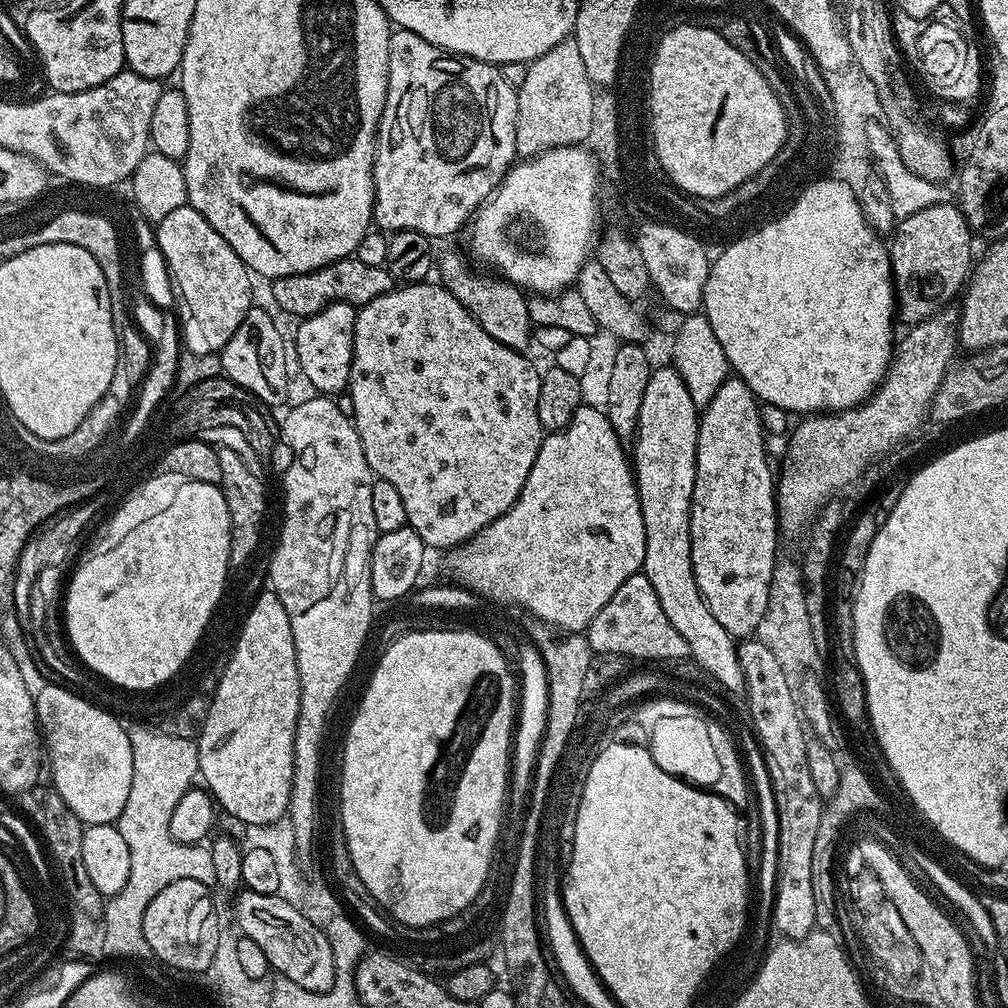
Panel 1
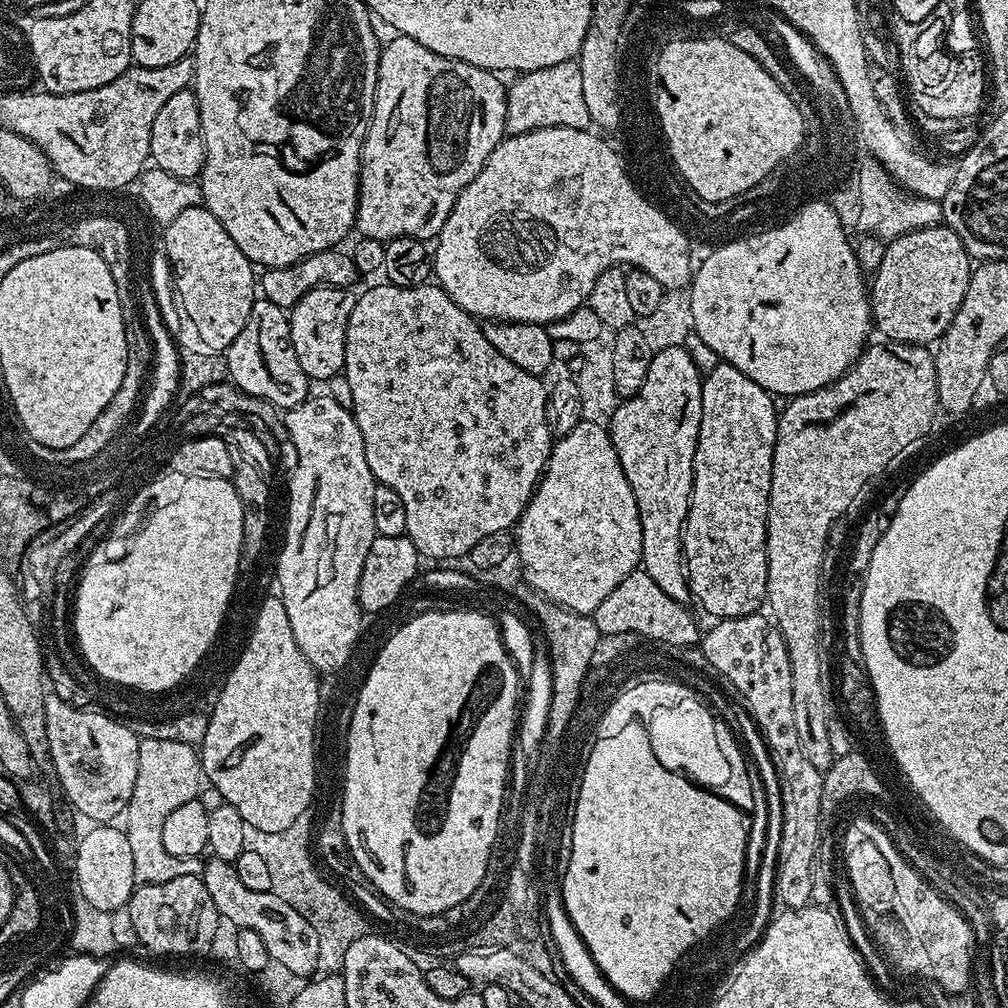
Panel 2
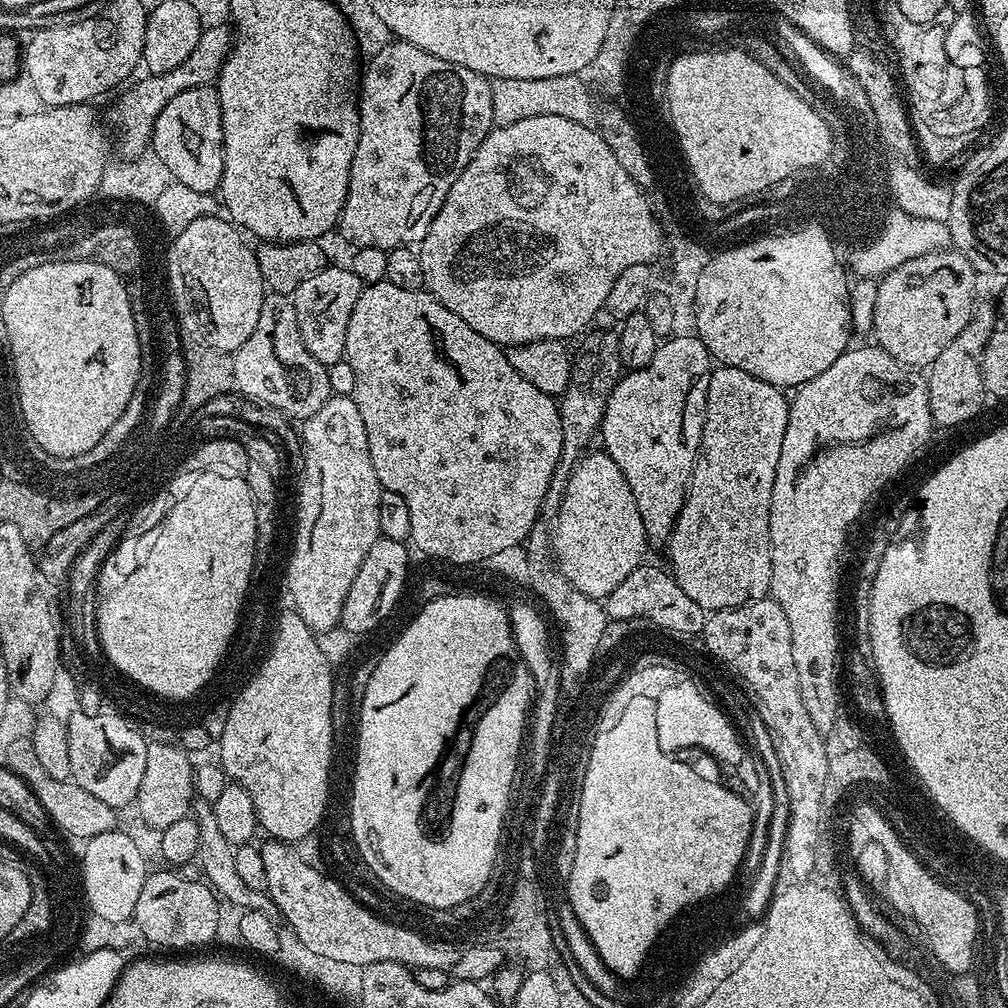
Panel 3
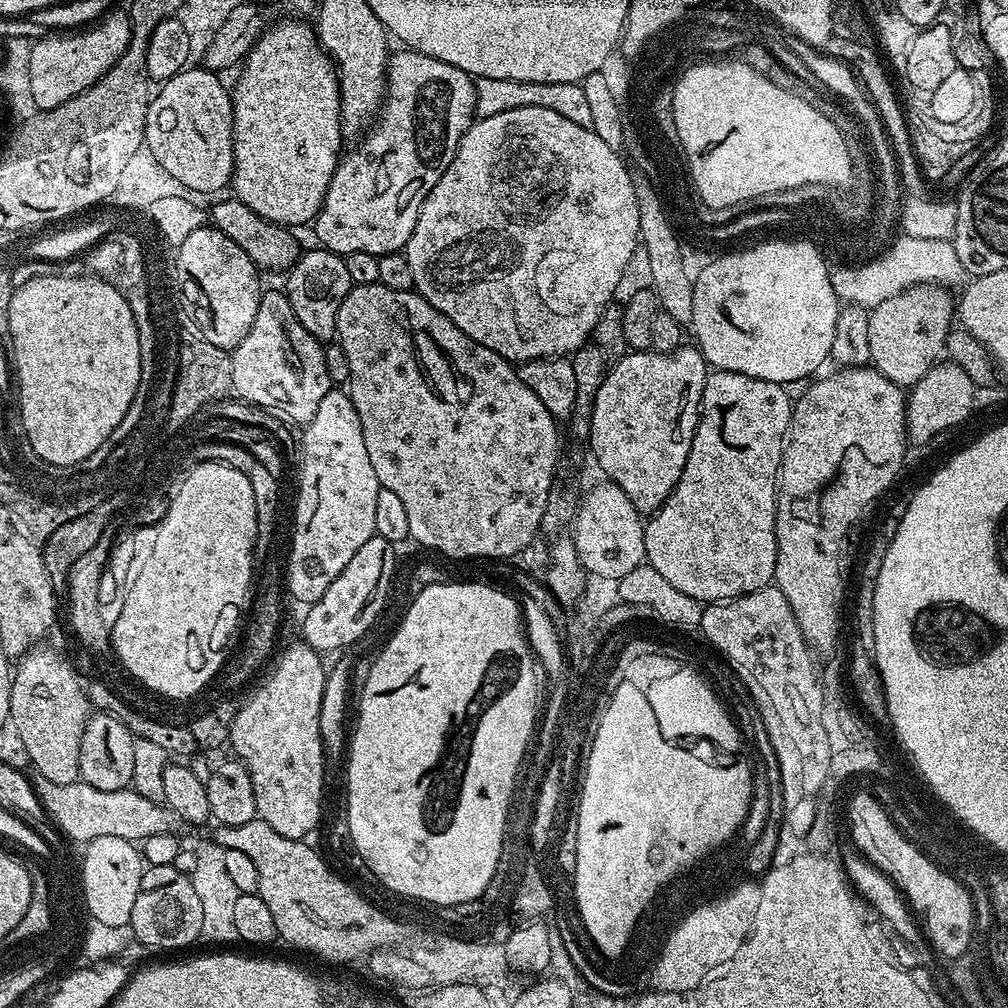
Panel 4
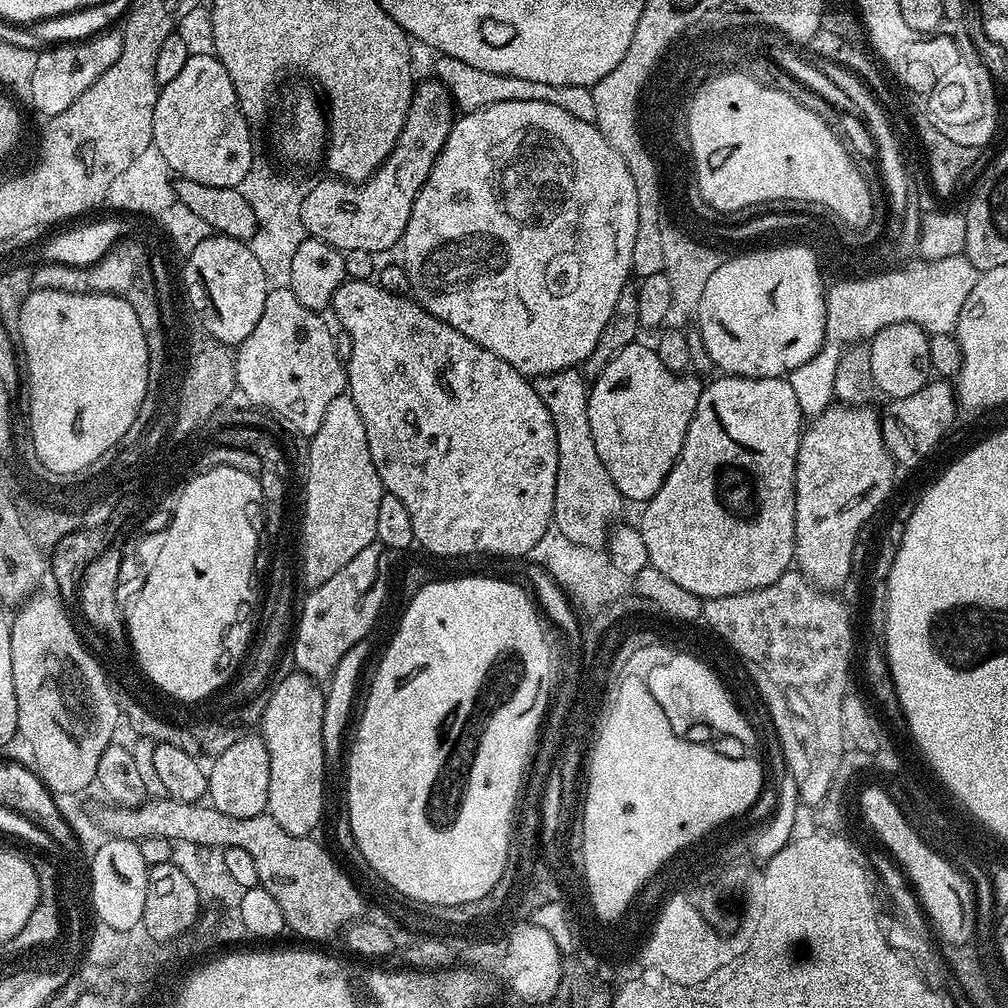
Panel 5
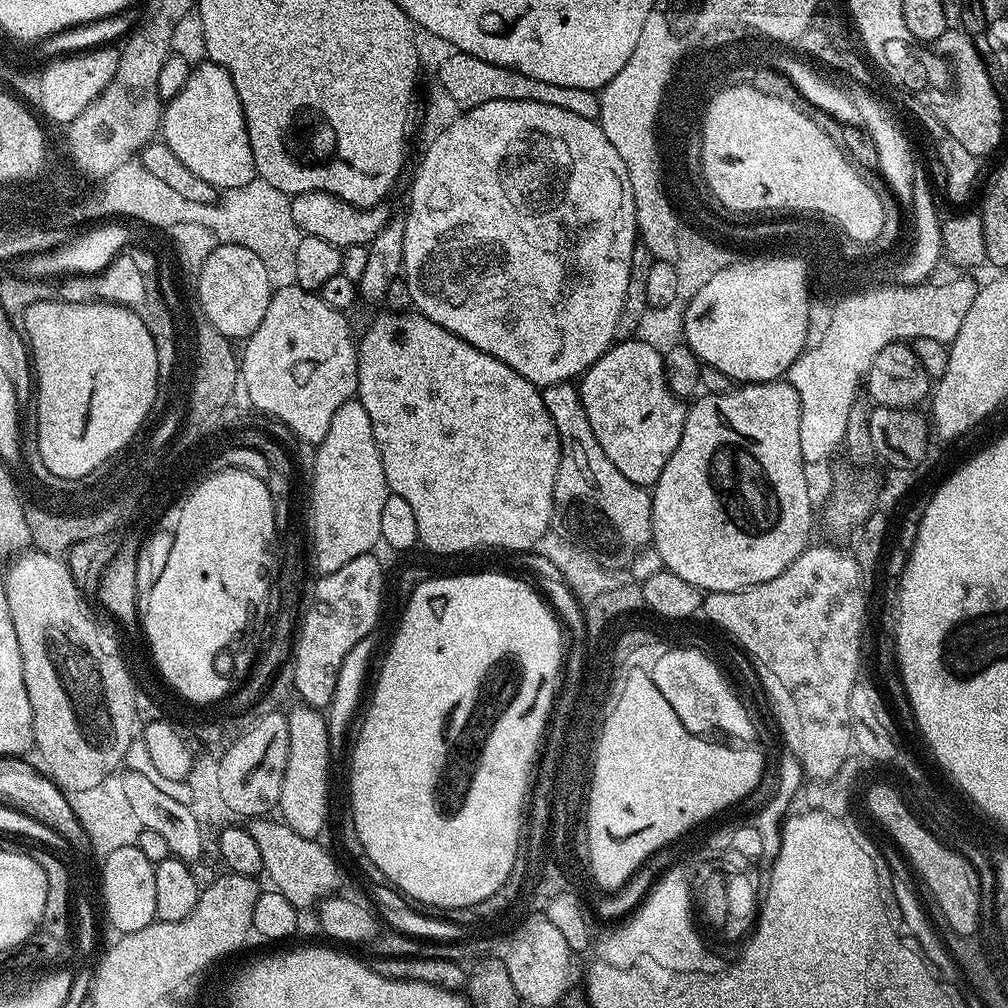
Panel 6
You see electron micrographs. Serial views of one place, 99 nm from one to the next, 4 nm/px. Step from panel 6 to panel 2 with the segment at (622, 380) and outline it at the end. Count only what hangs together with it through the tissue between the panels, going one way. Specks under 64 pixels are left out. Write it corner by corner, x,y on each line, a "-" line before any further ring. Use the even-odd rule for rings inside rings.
670,346
661,352
653,352
650,370
646,370
646,382
627,398
621,399
614,410
610,431
618,462
626,474
626,482
634,490
634,502
638,502
642,522
642,570
658,582
658,586
670,598
684,602
689,599
688,574
684,567
684,523
692,501
692,463
698,442
698,430
702,422
701,370
695,365
684,346

